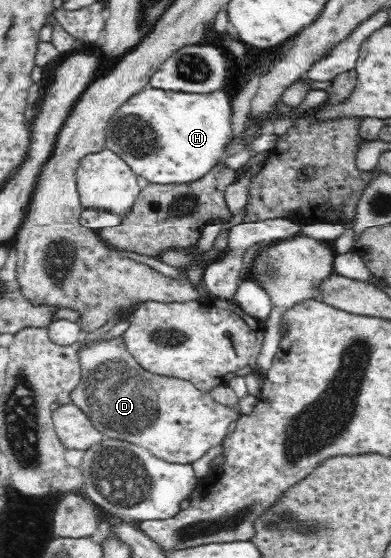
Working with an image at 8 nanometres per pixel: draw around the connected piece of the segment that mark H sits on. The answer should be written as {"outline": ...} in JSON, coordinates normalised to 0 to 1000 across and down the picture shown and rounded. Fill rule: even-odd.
{"outline":[[[373,156],[320,181],[279,213],[269,263],[307,280],[348,315],[368,317],[384,330],[506,324],[578,281],[575,263],[596,246],[591,181],[583,156],[542,167],[465,167]]]}

